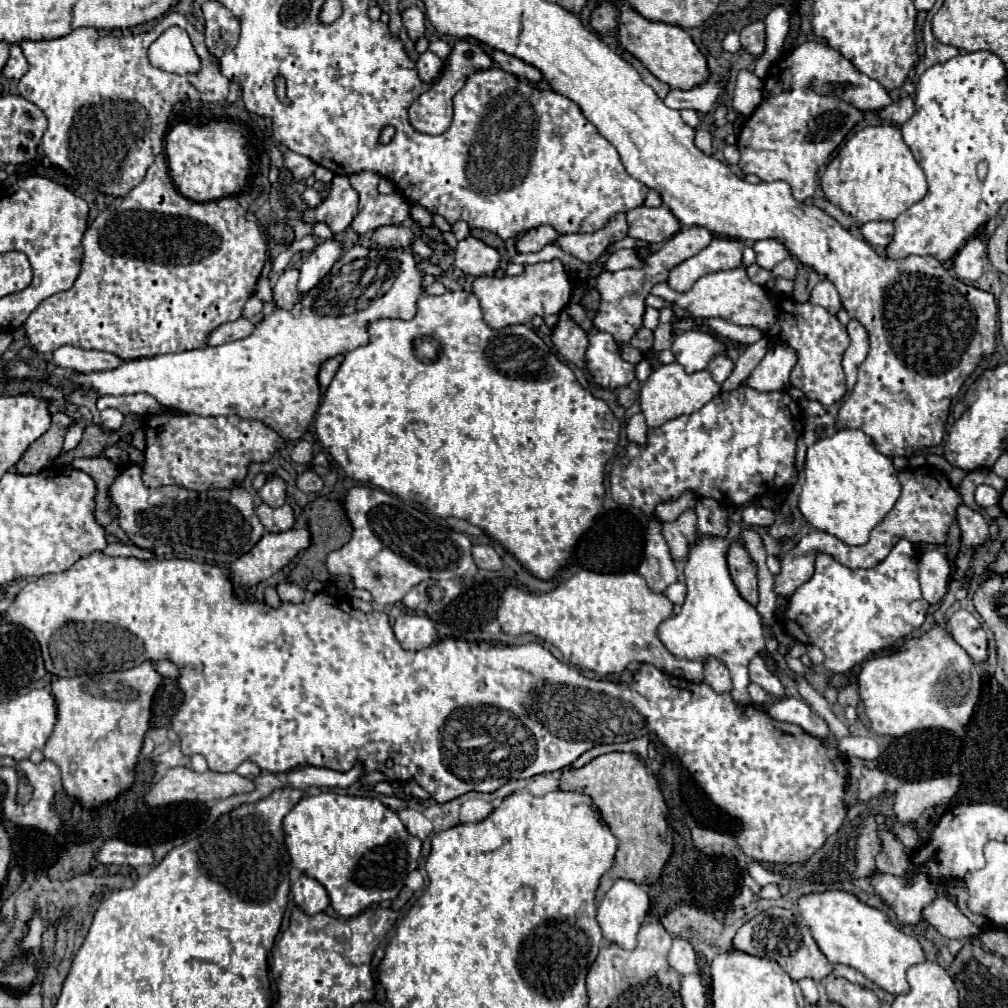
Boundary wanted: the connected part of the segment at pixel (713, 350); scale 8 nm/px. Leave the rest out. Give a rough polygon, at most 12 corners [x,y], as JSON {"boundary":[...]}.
{"boundary":[[703,330],[675,336],[671,352],[691,374],[723,352],[723,342]]}

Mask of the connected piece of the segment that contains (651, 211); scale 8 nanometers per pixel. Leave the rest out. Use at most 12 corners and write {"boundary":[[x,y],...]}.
{"boundary":[[665,206],[627,212],[629,236],[665,242],[681,228]]}

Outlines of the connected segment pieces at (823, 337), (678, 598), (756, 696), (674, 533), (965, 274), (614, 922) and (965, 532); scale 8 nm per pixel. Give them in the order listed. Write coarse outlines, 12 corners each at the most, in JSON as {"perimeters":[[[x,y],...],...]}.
{"perimeters":[[[743,268],[653,294],[693,316],[757,328],[795,350],[791,386],[845,396],[837,316],[753,284]],[[675,582],[665,590],[673,604],[683,604],[687,586]],[[749,684],[747,692],[753,702],[769,702],[769,694],[759,684]],[[683,512],[663,524],[673,560],[685,560],[697,542],[697,516]],[[971,238],[955,256],[959,280],[975,282],[987,268],[983,240]],[[617,880],[597,908],[605,940],[633,950],[647,892]],[[967,508],[957,510],[961,538],[967,548],[990,540],[987,520]]]}

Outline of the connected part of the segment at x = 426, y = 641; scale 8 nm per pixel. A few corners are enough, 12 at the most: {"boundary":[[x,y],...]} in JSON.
{"boundary":[[403,612],[393,632],[405,650],[435,640],[433,620]]}

